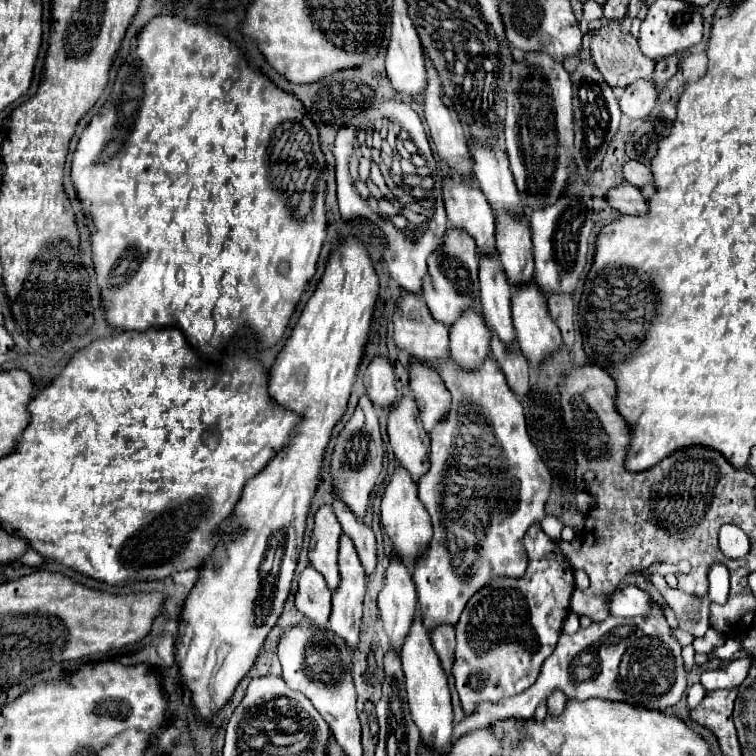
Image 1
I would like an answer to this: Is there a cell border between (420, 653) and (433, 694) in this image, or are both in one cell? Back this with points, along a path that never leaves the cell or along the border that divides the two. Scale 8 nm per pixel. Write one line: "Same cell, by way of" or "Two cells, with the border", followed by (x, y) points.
Same cell, by way of (428, 675)

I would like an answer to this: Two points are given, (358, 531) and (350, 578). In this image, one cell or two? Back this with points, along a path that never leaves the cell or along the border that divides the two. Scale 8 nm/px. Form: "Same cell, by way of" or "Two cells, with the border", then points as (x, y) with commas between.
Two cells, with the border (343, 534), (347, 534), (353, 540), (359, 559), (363, 564), (366, 574), (369, 576)

